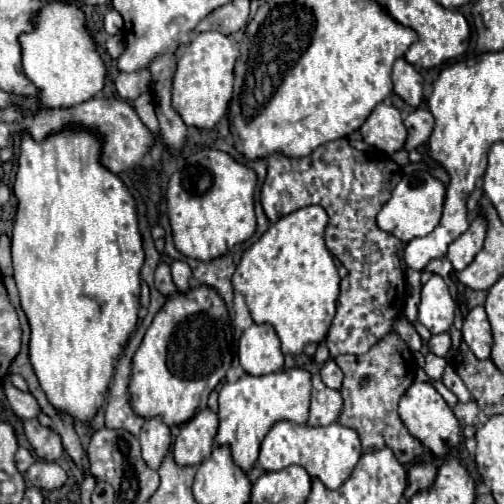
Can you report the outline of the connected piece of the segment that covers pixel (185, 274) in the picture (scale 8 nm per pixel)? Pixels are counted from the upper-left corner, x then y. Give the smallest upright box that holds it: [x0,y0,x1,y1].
[171,260,193,292]

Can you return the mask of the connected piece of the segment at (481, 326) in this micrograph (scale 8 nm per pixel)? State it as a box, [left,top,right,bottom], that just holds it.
[463,306,491,360]

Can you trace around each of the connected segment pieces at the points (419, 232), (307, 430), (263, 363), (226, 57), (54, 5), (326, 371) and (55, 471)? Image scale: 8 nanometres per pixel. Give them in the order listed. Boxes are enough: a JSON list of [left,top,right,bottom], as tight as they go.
[[377,170,445,242],[259,422,361,490],[239,324,283,376],[173,32,239,128],[19,2,105,106],[321,360,343,390],[27,460,67,492]]

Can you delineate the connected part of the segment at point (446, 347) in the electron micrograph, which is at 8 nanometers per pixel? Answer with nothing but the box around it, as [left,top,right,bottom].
[429,332,451,356]

